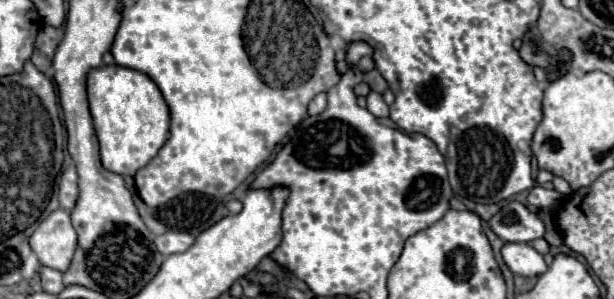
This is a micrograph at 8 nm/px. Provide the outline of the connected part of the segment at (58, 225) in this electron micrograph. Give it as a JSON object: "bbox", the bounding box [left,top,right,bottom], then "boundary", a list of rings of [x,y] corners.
{"bbox":[29,208,77,272],"boundary":[[[61,208],[51,212],[33,232],[29,244],[43,266],[65,272],[77,246],[77,234],[71,226],[71,214]]]}

